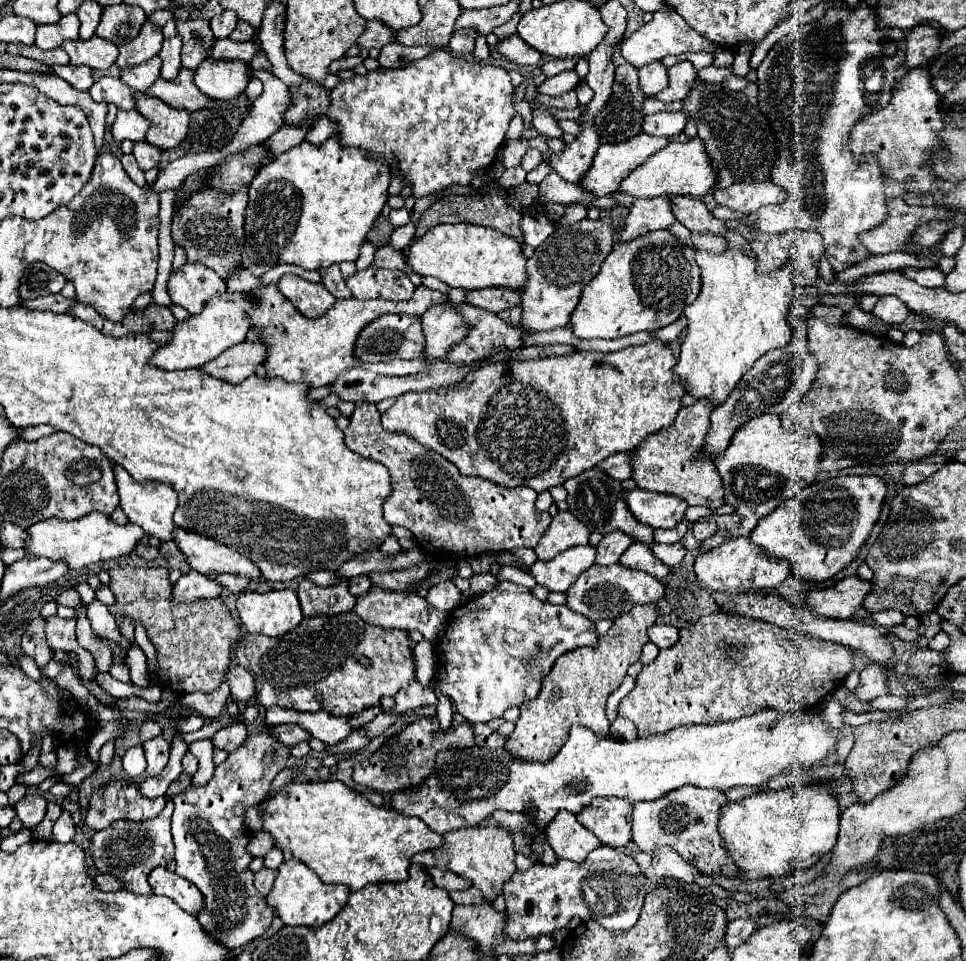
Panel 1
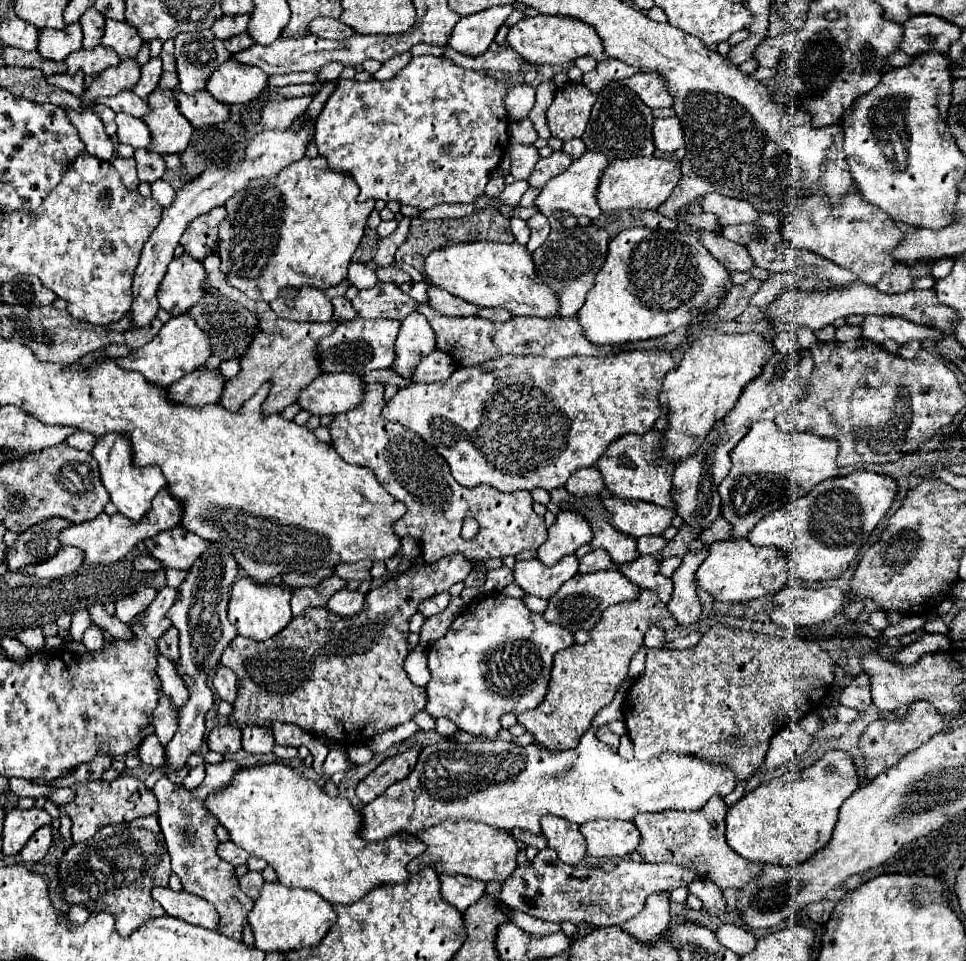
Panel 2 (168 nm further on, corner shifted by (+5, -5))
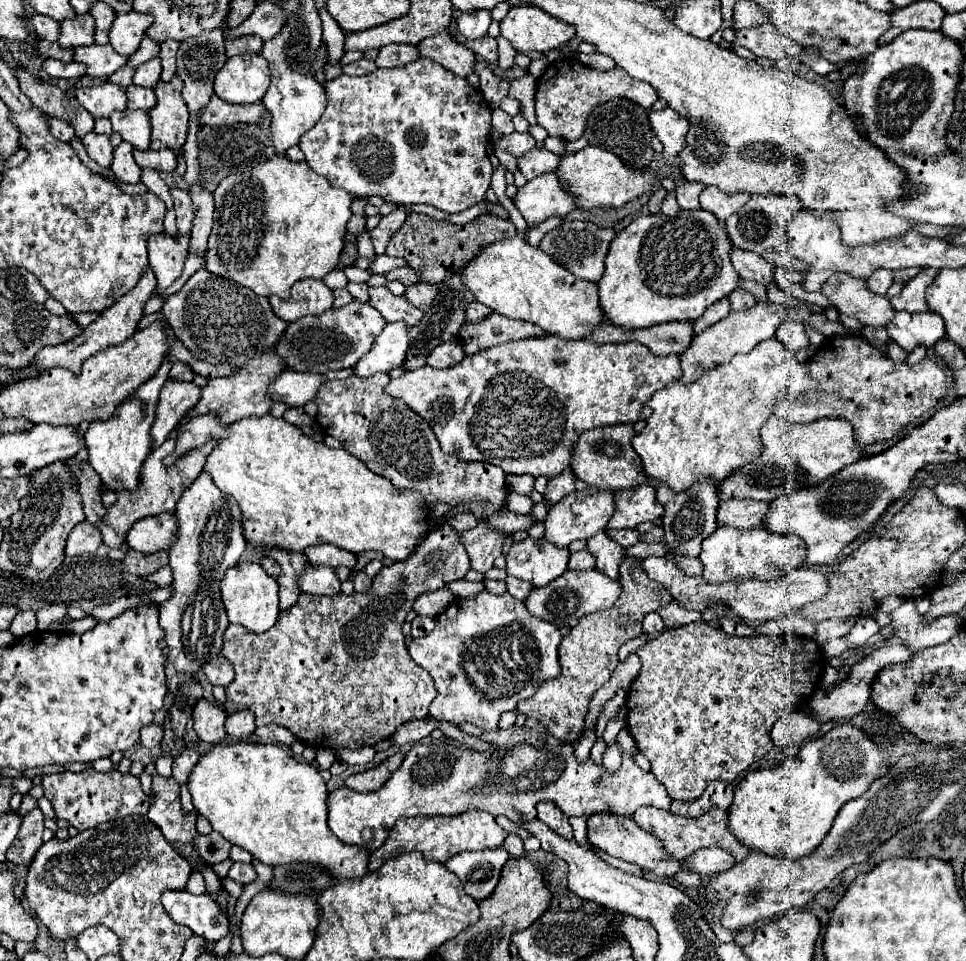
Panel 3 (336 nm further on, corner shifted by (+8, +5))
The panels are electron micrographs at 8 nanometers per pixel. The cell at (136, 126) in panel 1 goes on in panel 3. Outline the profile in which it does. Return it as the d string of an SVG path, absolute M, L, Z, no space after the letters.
M125 110L121 112L121 118L111 118L113 132L121 134L121 138L129 144L133 144L139 150L149 148L149 136L151 136L151 124L149 116L143 110Z

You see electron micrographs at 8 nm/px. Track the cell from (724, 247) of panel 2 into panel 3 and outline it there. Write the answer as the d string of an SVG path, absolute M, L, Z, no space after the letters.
M735 246L731 248L729 256L731 256L731 264L735 266L735 270L741 278L757 280L761 284L773 282L773 264L763 260L763 256L757 256L753 252L745 252Z

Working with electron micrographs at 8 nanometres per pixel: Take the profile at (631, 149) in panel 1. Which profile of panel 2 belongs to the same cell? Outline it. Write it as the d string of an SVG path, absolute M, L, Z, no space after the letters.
M586 152L582 154L576 162L572 162L572 166L568 170L564 170L562 174L554 176L552 180L546 182L546 186L540 190L534 206L538 208L540 214L544 216L552 216L554 212L568 212L576 218L580 216L588 216L588 218L598 218L600 216L600 208L596 206L596 182L600 182L600 172L604 170L604 166L608 164L610 160L606 160L602 154L596 154L596 152Z

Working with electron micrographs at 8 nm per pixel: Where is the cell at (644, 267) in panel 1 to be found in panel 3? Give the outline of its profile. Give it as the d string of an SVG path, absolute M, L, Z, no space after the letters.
M681 210L677 216L639 216L611 240L605 258L605 272L597 282L599 308L603 308L607 322L629 330L675 320L697 320L713 302L729 296L737 288L739 276L729 262L729 252L731 242L725 228L711 212Z

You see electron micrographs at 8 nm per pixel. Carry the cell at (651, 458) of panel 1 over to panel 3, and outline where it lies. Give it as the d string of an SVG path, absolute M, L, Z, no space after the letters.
M619 424L619 426L603 426L587 430L583 436L579 436L579 442L575 446L571 468L579 480L587 482L593 488L599 490L621 490L621 488L635 488L645 482L649 482L649 476L641 472L641 462L637 462L637 454L633 452L631 438L635 436L635 430L631 424Z

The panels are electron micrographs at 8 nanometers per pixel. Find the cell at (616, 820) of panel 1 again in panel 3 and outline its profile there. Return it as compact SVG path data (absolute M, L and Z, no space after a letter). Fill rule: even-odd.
M593 814L587 818L587 838L595 848L599 848L599 850L603 850L615 858L637 864L647 872L655 872L657 876L669 878L681 870L681 864L677 860L667 858L663 844L653 834L645 832L633 818L617 816L617 814ZM663 860L667 860L667 862L663 862Z

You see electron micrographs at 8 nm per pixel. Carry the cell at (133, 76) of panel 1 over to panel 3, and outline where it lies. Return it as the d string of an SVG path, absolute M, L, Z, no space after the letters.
M153 58L147 64L139 64L133 76L133 84L143 88L153 88L161 76L161 60Z

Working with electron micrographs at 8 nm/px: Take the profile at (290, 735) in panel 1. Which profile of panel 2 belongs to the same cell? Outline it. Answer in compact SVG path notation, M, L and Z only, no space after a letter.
M260 726L242 728L242 750L250 754L268 754L272 752L272 746L274 746L272 730L264 730Z

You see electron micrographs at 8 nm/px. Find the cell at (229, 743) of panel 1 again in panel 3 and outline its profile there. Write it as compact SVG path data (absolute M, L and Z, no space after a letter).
M199 700L193 708L193 728L197 736L205 742L219 744L221 740L225 740L227 736L225 720L227 720L227 712L217 704Z

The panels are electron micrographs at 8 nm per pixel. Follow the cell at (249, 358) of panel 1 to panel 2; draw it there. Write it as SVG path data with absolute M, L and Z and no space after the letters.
M194 370L166 388L168 400L190 408L202 408L206 404L218 402L224 382L226 380L218 370Z

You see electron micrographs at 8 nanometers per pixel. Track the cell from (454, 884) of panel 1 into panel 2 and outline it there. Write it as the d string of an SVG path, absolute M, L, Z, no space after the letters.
M440 876L442 896L446 902L454 904L460 912L478 902L486 890L486 882L468 876Z

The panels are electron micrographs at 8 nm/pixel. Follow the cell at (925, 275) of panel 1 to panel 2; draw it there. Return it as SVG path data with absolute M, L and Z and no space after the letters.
M898 264L896 270L892 274L884 274L884 278L876 284L876 288L884 294L900 294L900 292L908 292L912 286L912 274L908 272L908 266Z

